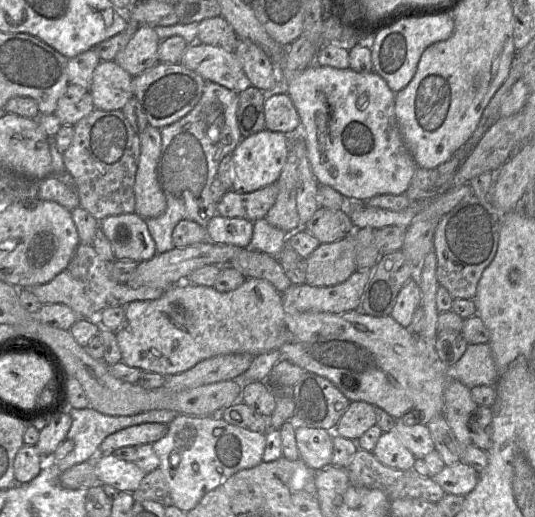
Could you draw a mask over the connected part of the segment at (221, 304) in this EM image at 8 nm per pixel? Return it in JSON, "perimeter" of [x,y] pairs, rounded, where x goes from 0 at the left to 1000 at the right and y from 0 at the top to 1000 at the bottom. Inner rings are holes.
{"perimeter":[[[460,538],[458,545],[443,559],[430,565],[409,565],[398,553],[372,553],[351,545],[340,545],[320,553],[308,567],[290,580],[249,582],[234,592],[234,615],[230,629],[215,642],[219,665],[226,679],[228,700],[237,708],[258,712],[264,718],[295,721],[305,727],[320,727],[342,721],[378,696],[426,685],[464,685],[482,689],[503,679],[520,679],[525,694],[535,694],[548,704],[566,712],[572,720],[587,721],[607,729],[619,737],[656,778],[680,776],[708,787],[723,797],[736,810],[753,807],[770,809],[778,818],[798,822],[802,814],[822,801],[828,801],[830,787],[830,750],[839,725],[839,710],[832,708],[815,691],[807,663],[779,652],[766,636],[748,629],[731,609],[699,613],[686,609],[673,600],[650,602],[641,605],[574,603],[544,607],[531,600],[527,590],[525,567],[497,542],[480,538]]]}

